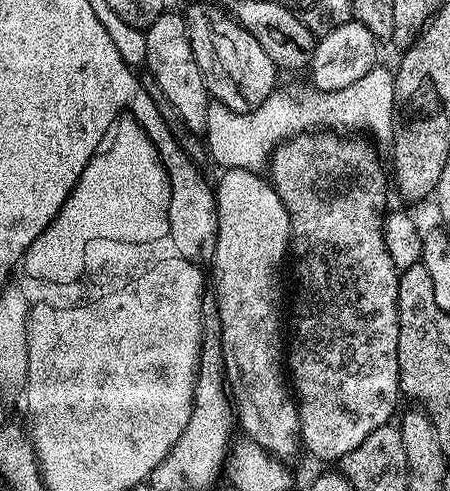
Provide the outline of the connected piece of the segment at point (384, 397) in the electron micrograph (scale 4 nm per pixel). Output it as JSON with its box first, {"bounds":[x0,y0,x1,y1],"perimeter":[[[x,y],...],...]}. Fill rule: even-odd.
{"bounds":[272,134,400,461],"perimeter":[[[303,134],[281,144],[272,157],[272,183],[280,194],[290,214],[292,252],[298,255],[298,280],[310,300],[298,304],[298,321],[294,324],[294,337],[288,340],[288,376],[298,401],[298,417],[302,422],[302,442],[305,451],[310,451],[318,460],[341,461],[344,454],[356,450],[372,430],[391,423],[399,411],[400,389],[398,386],[398,277],[399,268],[393,264],[392,256],[385,246],[383,219],[386,204],[386,178],[373,154],[362,144],[353,144],[353,139],[339,138],[334,134]]]}

